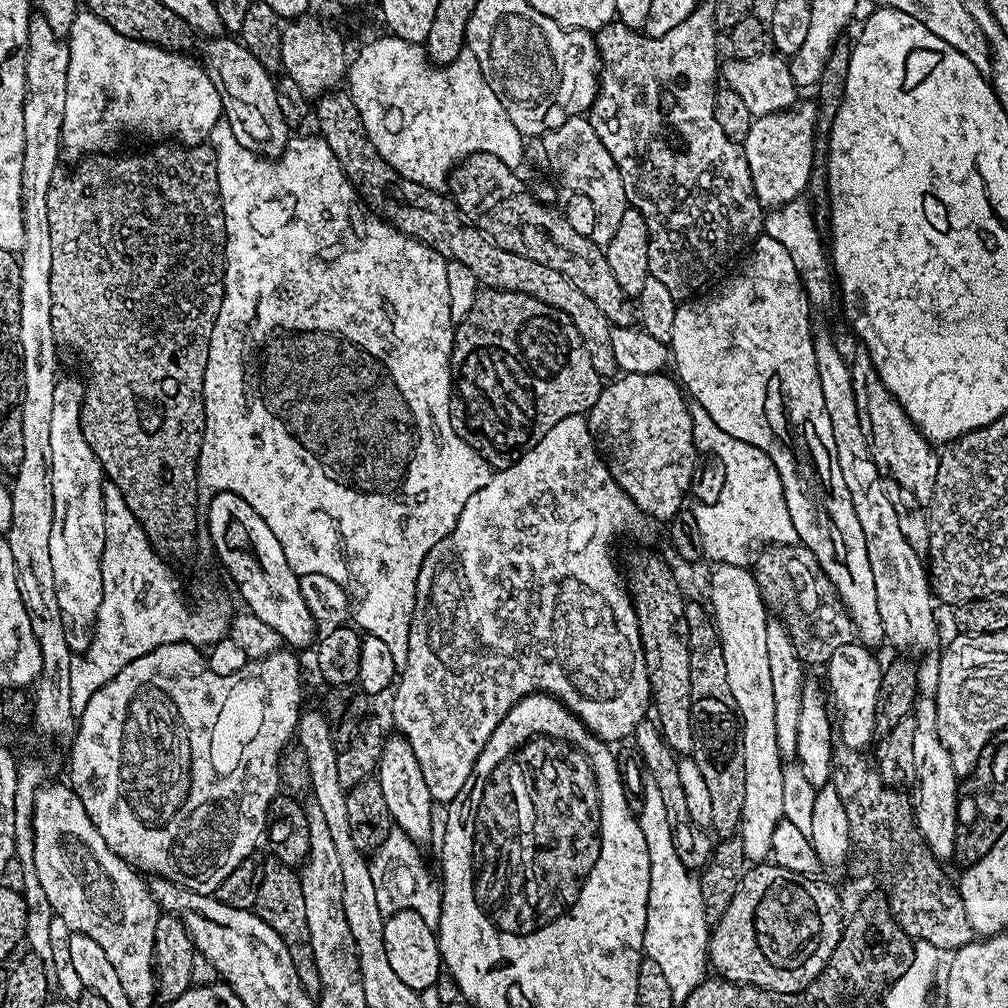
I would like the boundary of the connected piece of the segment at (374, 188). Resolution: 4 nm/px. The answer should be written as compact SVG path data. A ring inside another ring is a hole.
M337 90L321 96L314 104L314 120L315 116L316 124L320 127L319 139L326 146L330 146L330 150L334 150L334 158L338 158L353 189L358 190L359 195L360 192L364 195L363 203L375 215L397 228L403 236L413 236L416 240L421 240L427 248L433 248L444 257L445 261L462 262L462 266L467 266L472 271L477 284L496 288L500 292L525 292L527 296L566 313L570 322L574 322L578 334L582 334L582 342L586 346L586 354L590 354L590 362L594 362L594 370L598 370L601 378L617 375L618 369L611 345L611 330L614 326L608 321L606 314L598 310L597 304L586 298L586 294L582 294L578 284L567 280L548 264L522 258L522 254L514 254L498 247L460 215L451 195L428 189L418 182L408 181L395 172L368 140L362 116L348 90Z

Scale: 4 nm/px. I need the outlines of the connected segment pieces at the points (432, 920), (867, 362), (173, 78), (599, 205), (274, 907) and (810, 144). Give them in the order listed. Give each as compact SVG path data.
M393 830L370 856L370 878L374 878L374 894L378 897L378 910L387 918L402 910L414 910L433 926L440 922L441 889L432 881L424 860L420 857L417 841L405 832Z
M860 350L856 357L851 357L852 389L858 402L858 418L862 418L862 430L878 466L878 474L894 502L894 514L898 514L898 527L902 534L910 538L924 536L930 528L930 509L933 507L934 486L938 478L937 449L916 428L916 424L902 410L902 406L892 397L890 390L882 382L878 370L867 350Z
M80 10L66 37L68 73L66 74L66 114L62 122L63 151L75 158L89 154L108 154L120 144L116 136L123 132L145 132L156 142L205 143L214 126L224 115L224 98L220 85L203 67L199 68L188 54L160 48L141 40L131 40L114 30L102 18Z
M570 116L553 132L544 133L542 143L549 166L556 171L557 178L568 187L567 191L582 194L590 198L590 202L594 202L594 214L598 214L598 222L594 222L592 241L597 248L607 249L610 238L614 238L618 225L622 223L622 214L626 214L630 205L626 198L622 174L614 158L610 158L610 150L606 150L598 134L594 134L591 119L584 116Z
M267 855L261 861L263 866L262 885L258 890L256 907L257 916L262 918L281 938L287 946L291 960L296 966L299 980L304 988L312 994L317 991L319 978L316 963L313 960L312 947L309 946L309 927L306 923L305 894L302 893L299 873L291 866L283 864L274 855Z
M797 103L784 112L757 116L750 126L750 134L742 142L752 174L756 196L765 209L776 210L781 204L799 200L809 191L816 138L817 105Z

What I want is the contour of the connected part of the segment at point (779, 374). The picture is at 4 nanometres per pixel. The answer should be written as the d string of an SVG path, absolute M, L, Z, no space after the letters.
M761 234L752 241L747 256L748 261L737 270L736 276L730 277L717 292L712 292L709 296L700 294L695 298L677 303L674 314L674 334L670 345L670 360L673 365L676 363L677 373L675 372L675 375L685 393L710 414L714 422L727 432L730 439L740 439L742 442L749 443L750 446L756 446L758 450L764 451L769 456L771 462L774 462L774 466L777 467L778 474L781 476L786 507L790 512L791 521L794 522L794 528L797 530L799 543L807 546L814 554L814 558L818 558L824 576L830 578L834 590L840 595L845 610L850 614L859 643L876 650L879 649L879 644L885 643L882 614L878 614L878 590L874 590L874 570L870 570L870 558L866 554L866 534L862 534L862 526L858 523L858 514L854 514L854 502L850 502L850 490L846 490L846 482L842 479L842 469L838 467L838 450L834 450L834 430L830 430L830 417L826 415L826 402L822 398L822 382L818 380L818 362L814 356L814 342L812 341L814 312L809 305L808 295L804 292L798 270L794 270L794 261L786 251L786 246L781 246L775 238Z

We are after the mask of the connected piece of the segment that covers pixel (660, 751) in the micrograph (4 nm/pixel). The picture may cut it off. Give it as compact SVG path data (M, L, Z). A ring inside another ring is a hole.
M645 718L636 727L635 740L637 744L635 747L638 749L639 755L644 755L644 762L649 770L648 774L662 794L662 803L666 809L666 822L670 822L674 850L678 854L678 858L682 858L682 866L686 866L689 870L703 870L712 857L714 840L705 829L697 826L694 818L690 818L690 809L686 807L686 794L682 791L682 782L678 782L677 757L661 736L659 727L651 719Z

